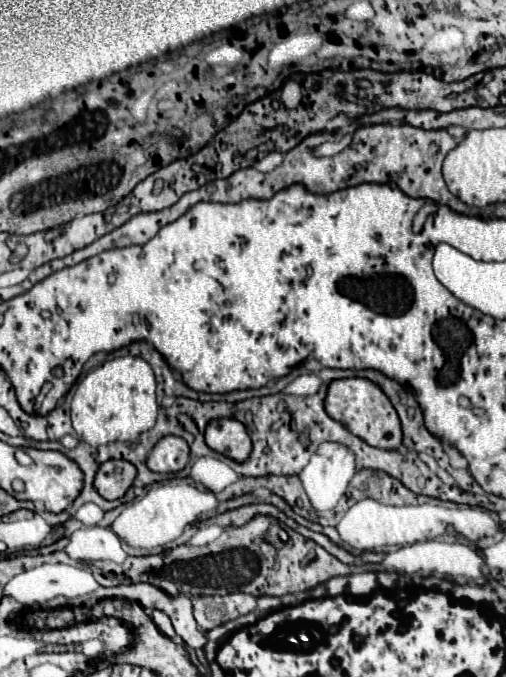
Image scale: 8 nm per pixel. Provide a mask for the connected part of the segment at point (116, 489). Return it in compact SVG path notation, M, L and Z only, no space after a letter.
M108 460L100 464L94 486L102 498L118 500L132 486L134 478L136 478L136 466L132 466L128 460Z

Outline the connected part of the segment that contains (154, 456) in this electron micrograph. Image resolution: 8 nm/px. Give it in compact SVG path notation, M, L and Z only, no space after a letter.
M164 436L148 456L152 472L178 472L188 462L188 444L180 436Z

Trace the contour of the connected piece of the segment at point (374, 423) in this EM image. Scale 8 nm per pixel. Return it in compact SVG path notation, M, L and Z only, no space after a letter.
M344 378L330 382L326 396L326 412L330 418L346 426L354 436L362 438L374 448L400 450L402 446L402 428L394 406L388 402L386 394L366 378Z

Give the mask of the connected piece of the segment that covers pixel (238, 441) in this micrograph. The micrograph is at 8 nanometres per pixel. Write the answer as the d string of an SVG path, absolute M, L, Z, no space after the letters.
M234 418L212 420L206 428L206 444L214 452L224 454L234 462L248 460L252 452L252 442L250 436L246 434L246 428Z

